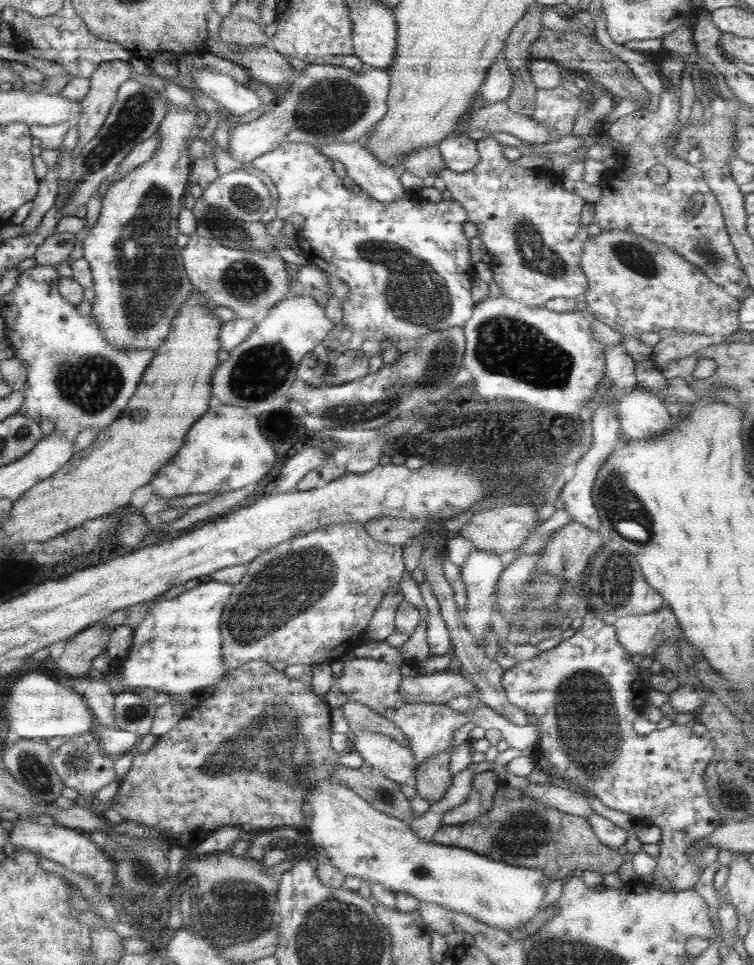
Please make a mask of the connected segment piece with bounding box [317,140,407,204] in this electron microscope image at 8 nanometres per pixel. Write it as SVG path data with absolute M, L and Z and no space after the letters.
M360 140L346 143L333 141L319 145L317 149L325 159L339 161L339 163L343 164L347 178L351 178L351 182L355 182L361 191L381 204L390 203L392 200L398 199L401 195L407 193L407 190L401 187L398 179L400 169L377 162L371 156L371 151L368 151Z

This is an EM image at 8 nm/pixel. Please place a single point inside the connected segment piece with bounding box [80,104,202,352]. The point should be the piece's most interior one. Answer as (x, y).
(139, 283)

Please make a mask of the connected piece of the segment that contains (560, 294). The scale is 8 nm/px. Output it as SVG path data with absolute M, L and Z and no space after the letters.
M488 136L476 141L478 162L468 172L455 173L440 168L436 177L443 180L451 199L465 211L466 221L475 224L476 236L486 248L490 256L488 268L492 272L492 280L498 289L509 300L514 300L523 306L535 308L544 306L544 302L551 298L575 298L584 294L587 281L581 270L579 261L583 248L584 235L576 235L579 228L579 211L584 200L576 194L571 194L562 184L551 188L539 188L529 184L527 170L511 165L509 160L502 155L502 145L493 136Z

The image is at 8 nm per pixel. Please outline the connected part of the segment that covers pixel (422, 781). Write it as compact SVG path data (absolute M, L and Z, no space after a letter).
M443 749L424 761L419 762L416 770L415 795L429 801L430 805L439 801L450 786L452 777L448 771L450 750Z

